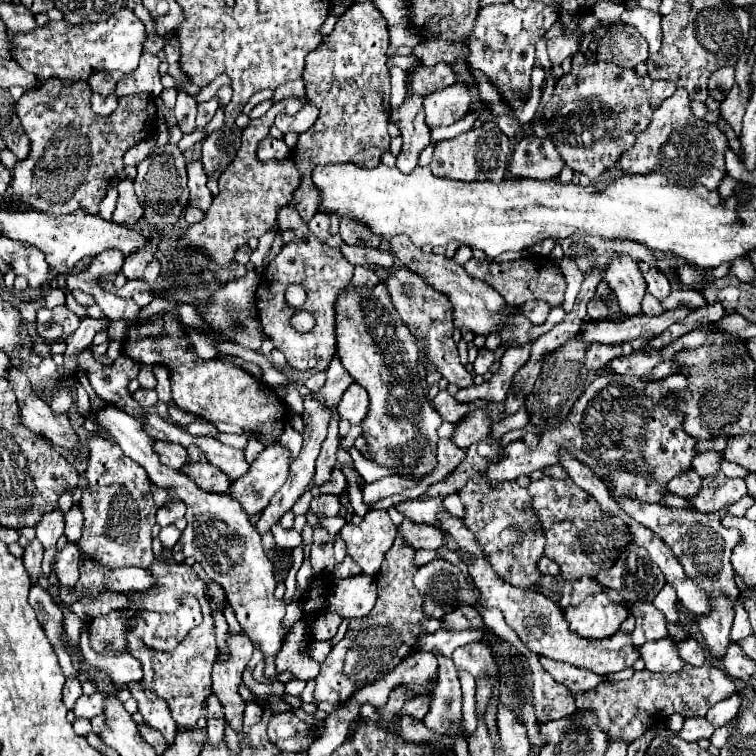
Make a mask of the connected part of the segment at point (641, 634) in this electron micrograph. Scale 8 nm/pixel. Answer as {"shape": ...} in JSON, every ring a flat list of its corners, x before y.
{"shape":[[639,601,631,607,631,613,635,617,635,631,631,633,635,647,641,647,647,641,669,636,666,628,667,619,653,603]]}

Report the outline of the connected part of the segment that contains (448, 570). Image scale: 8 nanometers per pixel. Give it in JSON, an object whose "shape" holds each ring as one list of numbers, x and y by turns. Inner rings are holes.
{"shape":[[445,559,419,567,413,581,425,599,425,611,429,617,439,619,457,605,477,603,477,589,473,583,467,581,461,571]]}

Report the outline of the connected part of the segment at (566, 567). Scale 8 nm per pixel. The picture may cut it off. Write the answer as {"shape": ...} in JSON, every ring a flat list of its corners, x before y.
{"shape":[[541,477,539,481,531,481,527,491,531,495,531,507,537,515,537,521,544,529,545,555,561,567,561,575,565,575,565,579,595,577,597,571,613,567,621,555,621,549,633,543,627,523,623,523,619,517,603,513,599,503,569,477]]}

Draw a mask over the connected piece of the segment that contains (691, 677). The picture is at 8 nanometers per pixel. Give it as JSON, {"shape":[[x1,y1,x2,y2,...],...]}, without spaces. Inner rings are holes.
{"shape":[[709,661,703,667,685,665,683,671,673,675,651,673,647,669,637,671,627,681,605,681,593,691,583,691,575,695,577,709,593,711,597,715,597,725,605,729,611,741,625,741,627,745,639,739,653,723,669,719,673,713,689,717,703,717,715,703,727,699,737,691,735,681,725,675,725,671,713,667]]}

